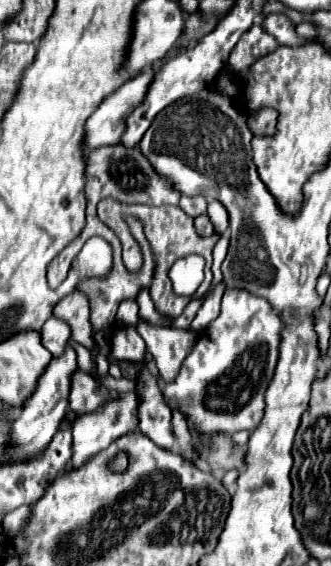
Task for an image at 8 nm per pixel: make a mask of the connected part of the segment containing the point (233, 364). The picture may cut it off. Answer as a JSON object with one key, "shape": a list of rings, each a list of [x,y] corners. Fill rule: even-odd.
{"shape":[[[225,288],[219,316],[197,334],[197,342],[185,358],[177,380],[163,384],[167,404],[181,410],[189,426],[203,434],[255,430],[265,410],[263,394],[279,358],[281,326],[281,316],[265,298],[243,288]]]}

